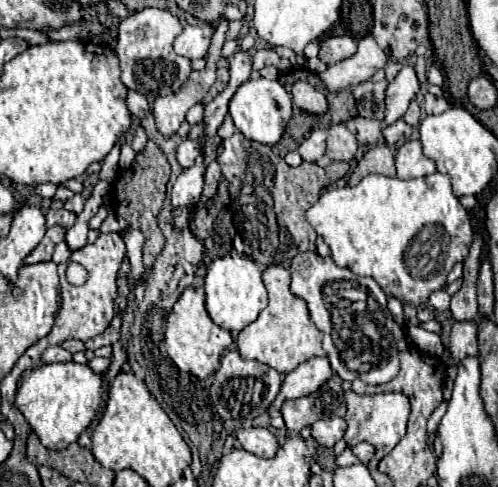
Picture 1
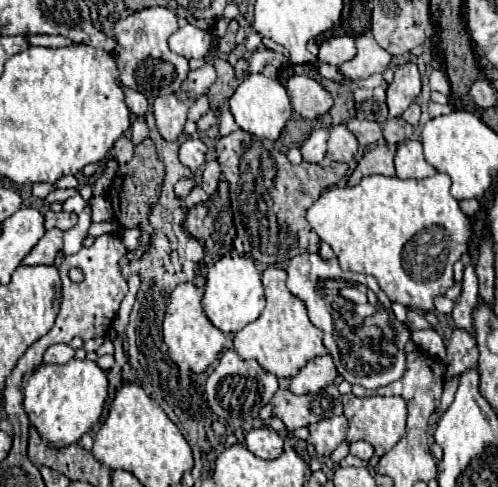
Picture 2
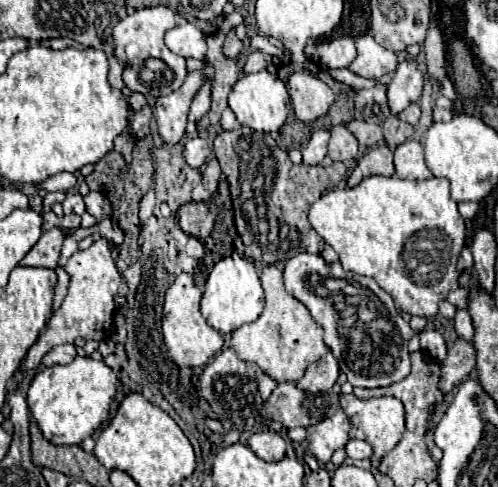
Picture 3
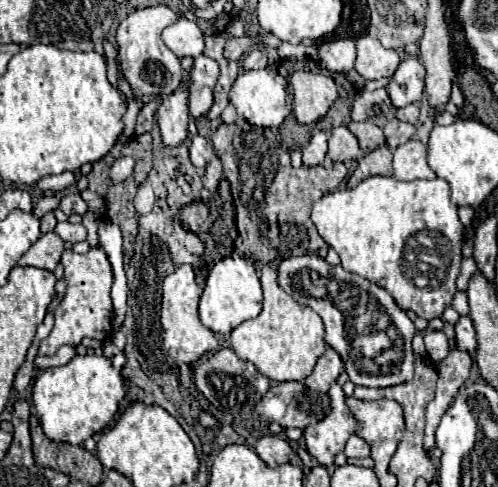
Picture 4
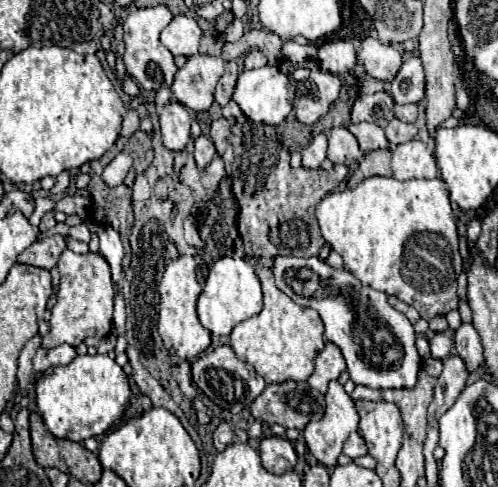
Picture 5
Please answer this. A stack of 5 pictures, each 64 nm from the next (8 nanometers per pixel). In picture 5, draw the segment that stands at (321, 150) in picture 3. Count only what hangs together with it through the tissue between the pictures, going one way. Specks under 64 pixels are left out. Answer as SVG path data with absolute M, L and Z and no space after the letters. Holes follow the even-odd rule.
M316 134L312 142L302 150L302 166L320 168L326 158L326 134Z

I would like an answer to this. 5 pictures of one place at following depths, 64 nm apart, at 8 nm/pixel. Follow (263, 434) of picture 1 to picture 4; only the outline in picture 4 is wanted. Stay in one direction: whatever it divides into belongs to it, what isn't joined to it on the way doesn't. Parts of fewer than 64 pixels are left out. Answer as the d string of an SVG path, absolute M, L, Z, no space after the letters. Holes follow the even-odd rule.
M268 434L268 436L260 436L256 438L256 444L254 444L254 450L256 454L268 464L268 466L276 466L276 464L284 464L290 460L290 444L276 436L276 434Z

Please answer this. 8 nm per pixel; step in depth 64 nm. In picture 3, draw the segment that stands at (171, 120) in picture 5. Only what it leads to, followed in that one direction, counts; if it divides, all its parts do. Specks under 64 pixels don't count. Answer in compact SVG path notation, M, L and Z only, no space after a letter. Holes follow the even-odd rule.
M196 70L186 76L186 82L172 94L160 96L156 100L154 118L158 122L158 132L166 144L176 144L186 132L186 116L192 98L206 80L214 78L214 70Z

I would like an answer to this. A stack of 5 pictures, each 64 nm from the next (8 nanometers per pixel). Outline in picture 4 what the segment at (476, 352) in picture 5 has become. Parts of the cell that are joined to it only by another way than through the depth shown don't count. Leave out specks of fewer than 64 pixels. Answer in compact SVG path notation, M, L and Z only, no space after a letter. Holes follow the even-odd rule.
M460 316L460 320L456 322L456 344L460 350L476 350L476 332L468 316Z

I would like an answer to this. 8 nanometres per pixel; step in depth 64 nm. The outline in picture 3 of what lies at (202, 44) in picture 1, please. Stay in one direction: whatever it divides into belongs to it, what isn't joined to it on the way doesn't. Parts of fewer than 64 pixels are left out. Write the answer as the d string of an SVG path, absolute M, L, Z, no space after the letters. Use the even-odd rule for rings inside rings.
M190 22L176 26L164 36L166 46L184 58L204 58L206 56L206 36Z

